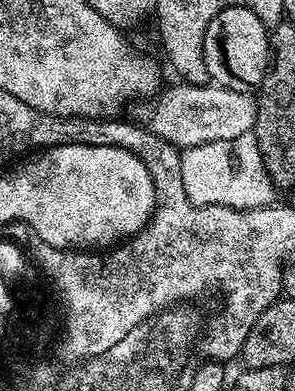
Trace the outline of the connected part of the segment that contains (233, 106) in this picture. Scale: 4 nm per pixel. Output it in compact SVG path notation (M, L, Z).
M175 84L167 90L161 89L151 101L139 103L135 109L135 121L147 126L162 140L177 148L187 148L198 144L210 144L214 140L235 140L237 136L253 133L256 107L256 94L234 92L225 86L189 86Z

